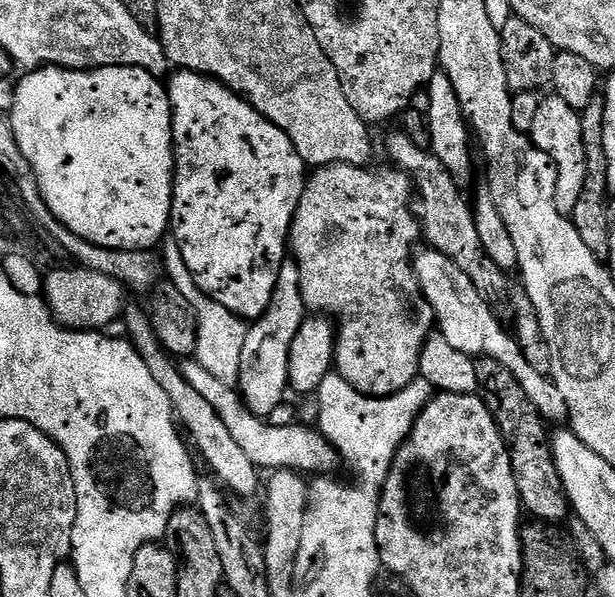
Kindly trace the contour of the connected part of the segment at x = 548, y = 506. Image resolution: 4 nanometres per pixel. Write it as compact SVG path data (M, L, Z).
M483 357L476 364L476 379L479 390L484 394L488 411L506 444L523 510L533 520L545 521L547 525L558 525L562 520L565 522L571 516L572 510L568 495L562 486L560 471L554 462L548 433L546 437L547 422L543 421L536 407L532 407L532 399L524 395L524 387L520 387L516 375L512 375L508 367L490 357Z

